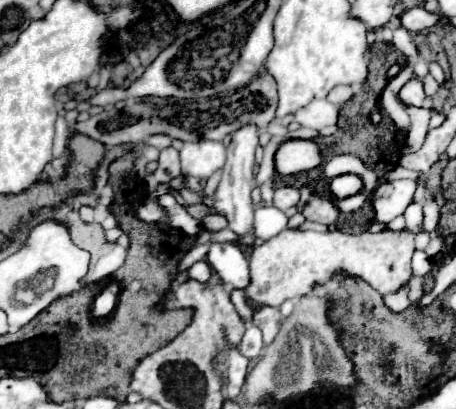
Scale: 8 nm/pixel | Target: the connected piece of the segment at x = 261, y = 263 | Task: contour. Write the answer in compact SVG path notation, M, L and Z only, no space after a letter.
M284 229L276 237L264 241L260 247L252 249L250 255L250 281L244 289L232 289L230 301L236 307L240 319L250 323L258 307L280 307L288 299L302 297L310 293L314 283L330 281L332 273L346 271L350 275L368 281L380 295L394 293L412 277L410 259L414 253L414 233L390 231L380 233L364 231L360 235L348 235L338 229L328 233L304 231L304 229Z

